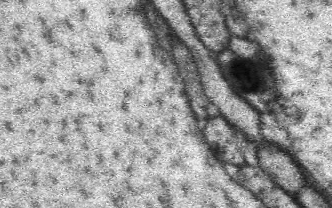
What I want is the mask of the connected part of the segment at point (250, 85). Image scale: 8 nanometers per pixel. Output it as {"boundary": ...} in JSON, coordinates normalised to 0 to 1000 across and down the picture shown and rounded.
{"boundary":[[[693,173],[684,236],[648,264],[672,356],[720,462],[738,471],[750,500],[789,548],[822,543],[822,553],[834,553],[834,534],[816,524],[816,514],[834,514],[834,495],[828,495],[834,442],[822,418],[828,404],[822,394],[822,351],[810,322],[813,284],[792,264],[792,240],[780,240],[774,207]]]}

